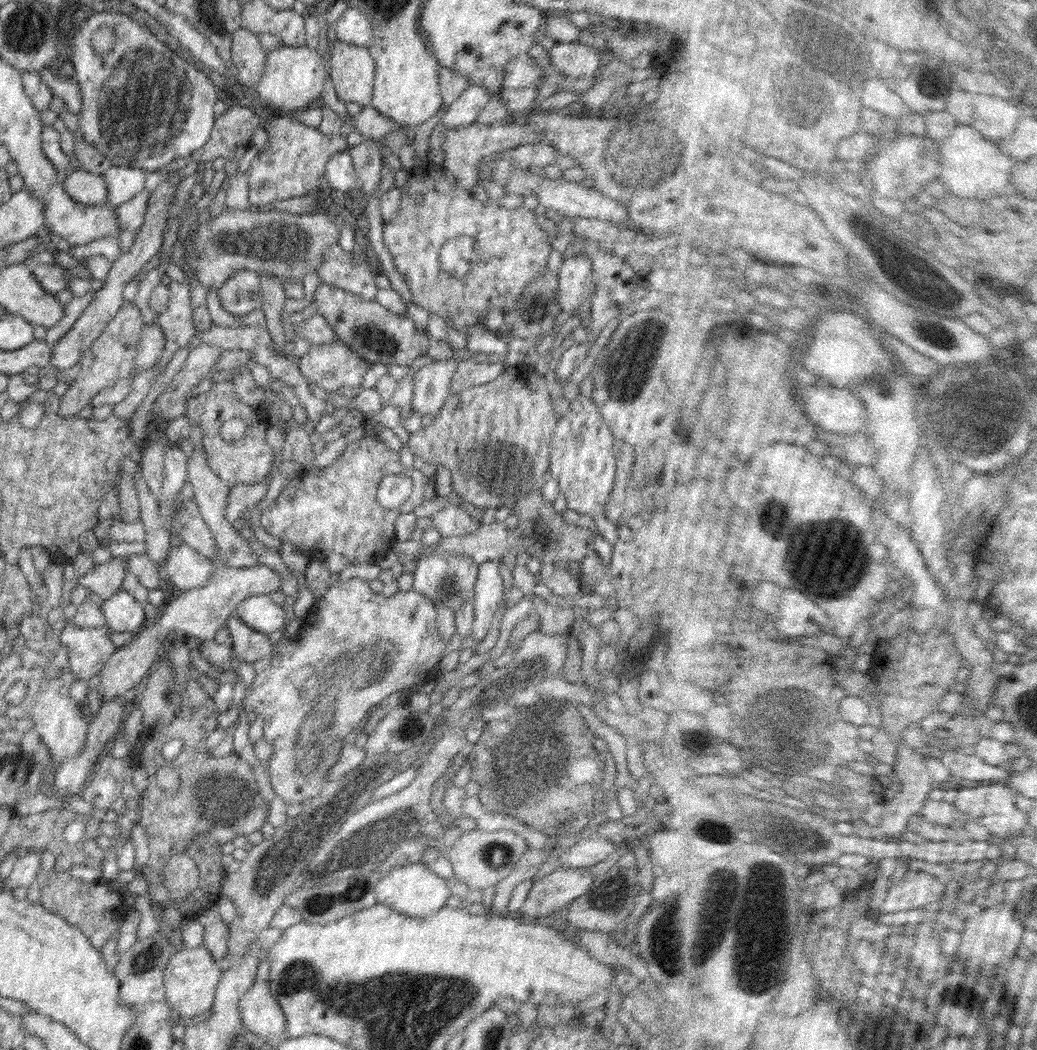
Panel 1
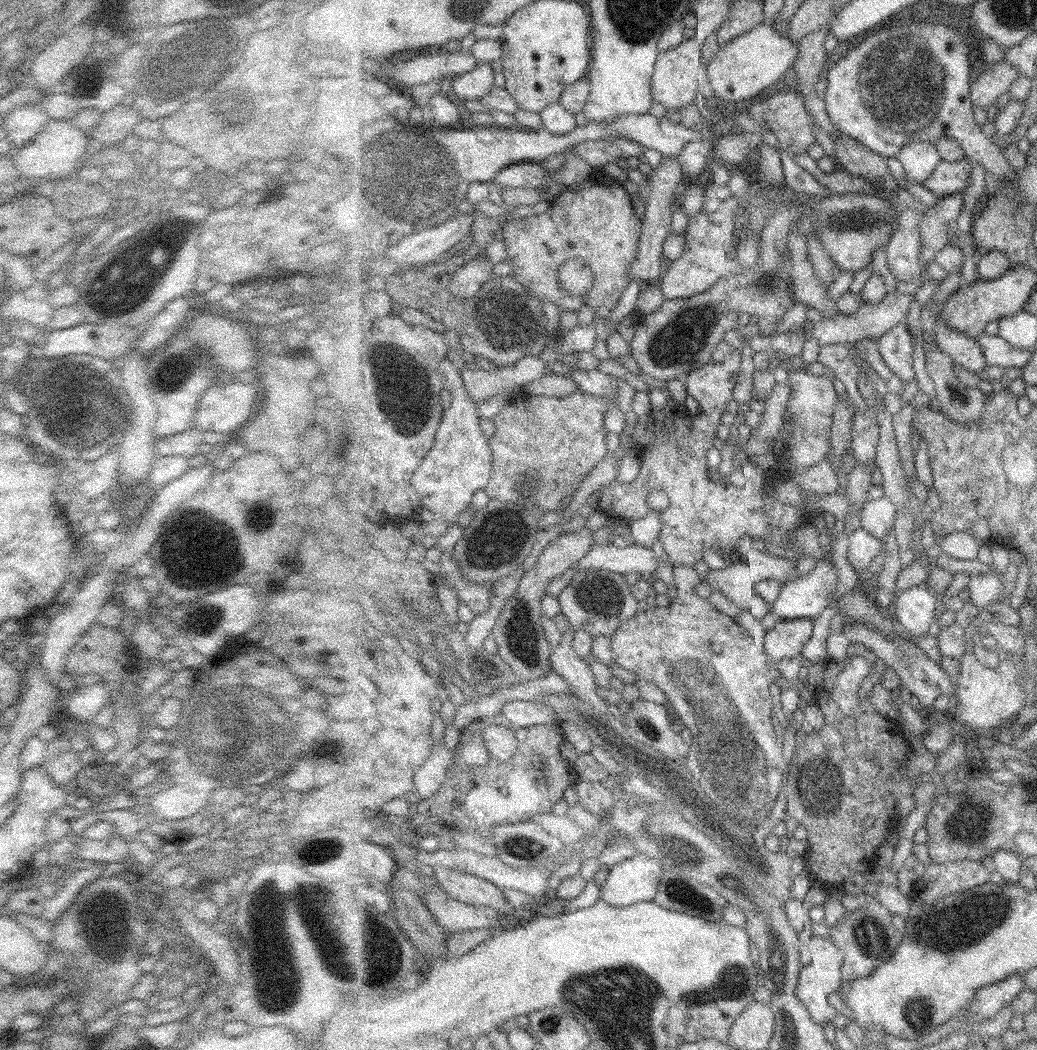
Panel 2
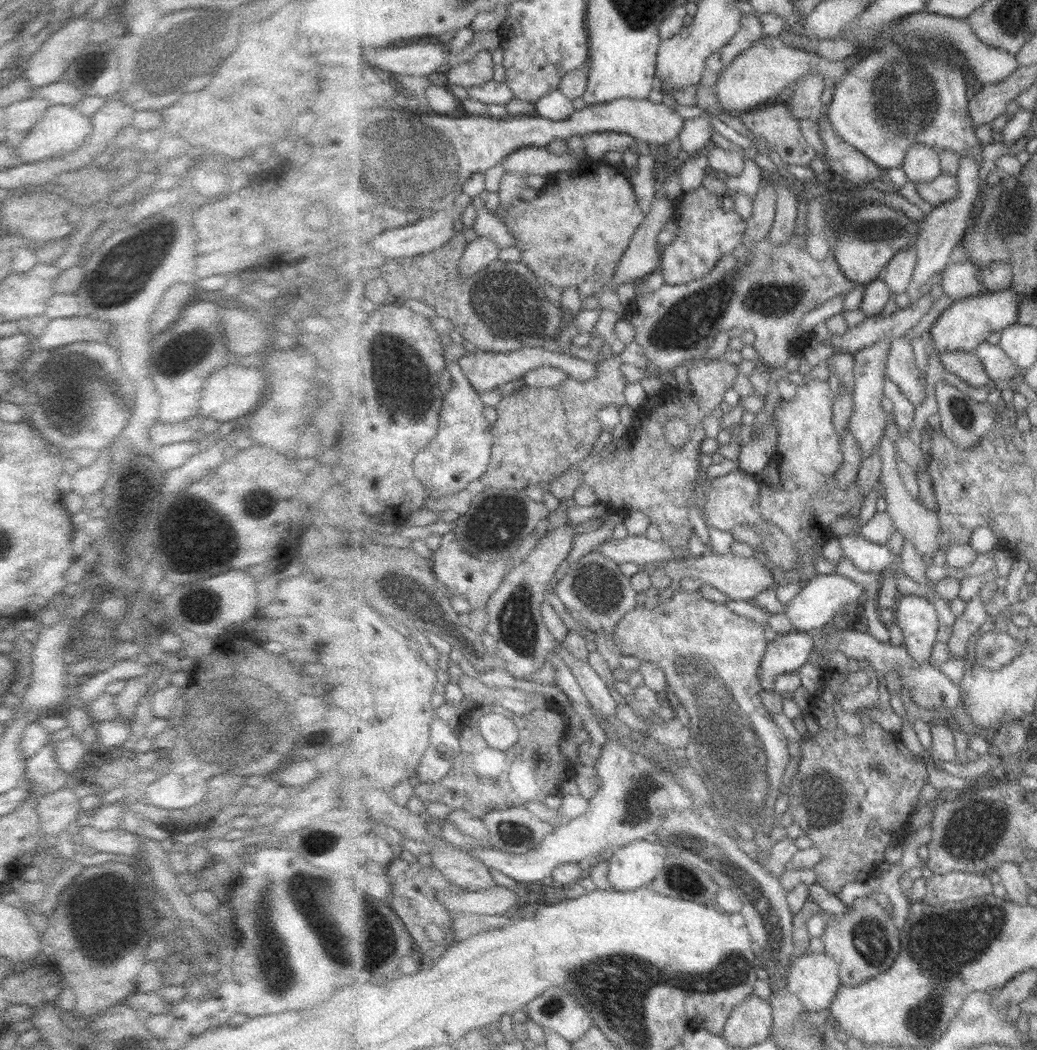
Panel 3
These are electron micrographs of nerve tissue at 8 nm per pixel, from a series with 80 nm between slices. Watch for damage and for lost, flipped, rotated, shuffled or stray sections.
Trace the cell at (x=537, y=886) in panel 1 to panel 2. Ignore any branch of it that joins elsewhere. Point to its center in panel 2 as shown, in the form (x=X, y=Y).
(x=465, y=887)

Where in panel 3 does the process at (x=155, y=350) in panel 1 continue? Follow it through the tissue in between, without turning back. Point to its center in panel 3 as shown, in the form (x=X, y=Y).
(x=902, y=370)

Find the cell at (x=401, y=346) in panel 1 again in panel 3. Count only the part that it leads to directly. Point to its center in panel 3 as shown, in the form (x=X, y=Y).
(x=767, y=292)

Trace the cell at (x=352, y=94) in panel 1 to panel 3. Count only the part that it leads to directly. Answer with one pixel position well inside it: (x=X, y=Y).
(x=681, y=62)

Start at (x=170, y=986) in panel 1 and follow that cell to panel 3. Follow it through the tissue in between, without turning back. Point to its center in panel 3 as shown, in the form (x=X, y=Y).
(x=816, y=979)

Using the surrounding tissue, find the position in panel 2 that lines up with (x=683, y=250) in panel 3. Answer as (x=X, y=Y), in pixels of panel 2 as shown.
(x=684, y=261)

